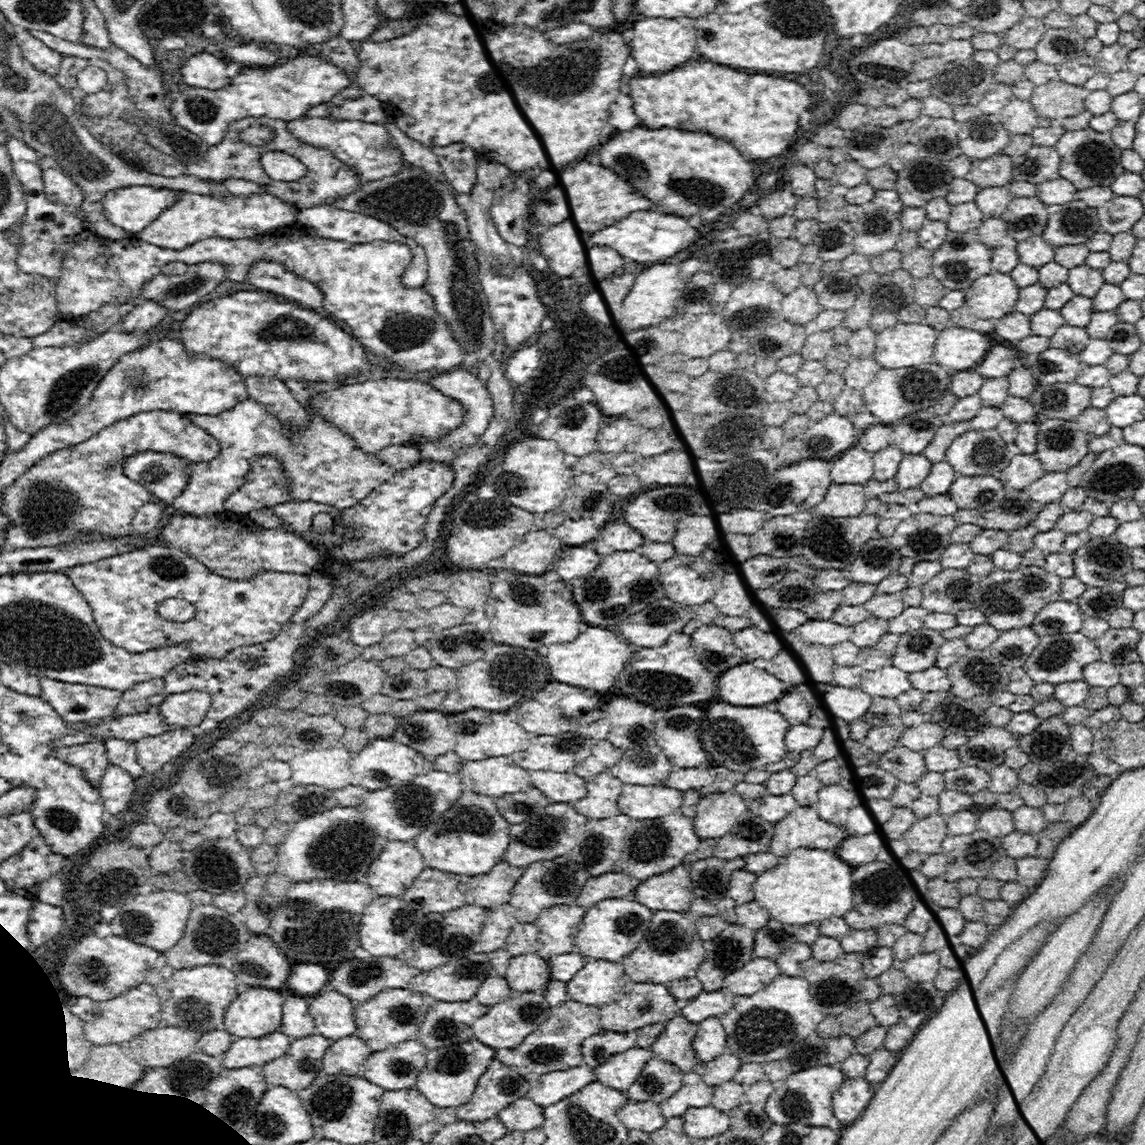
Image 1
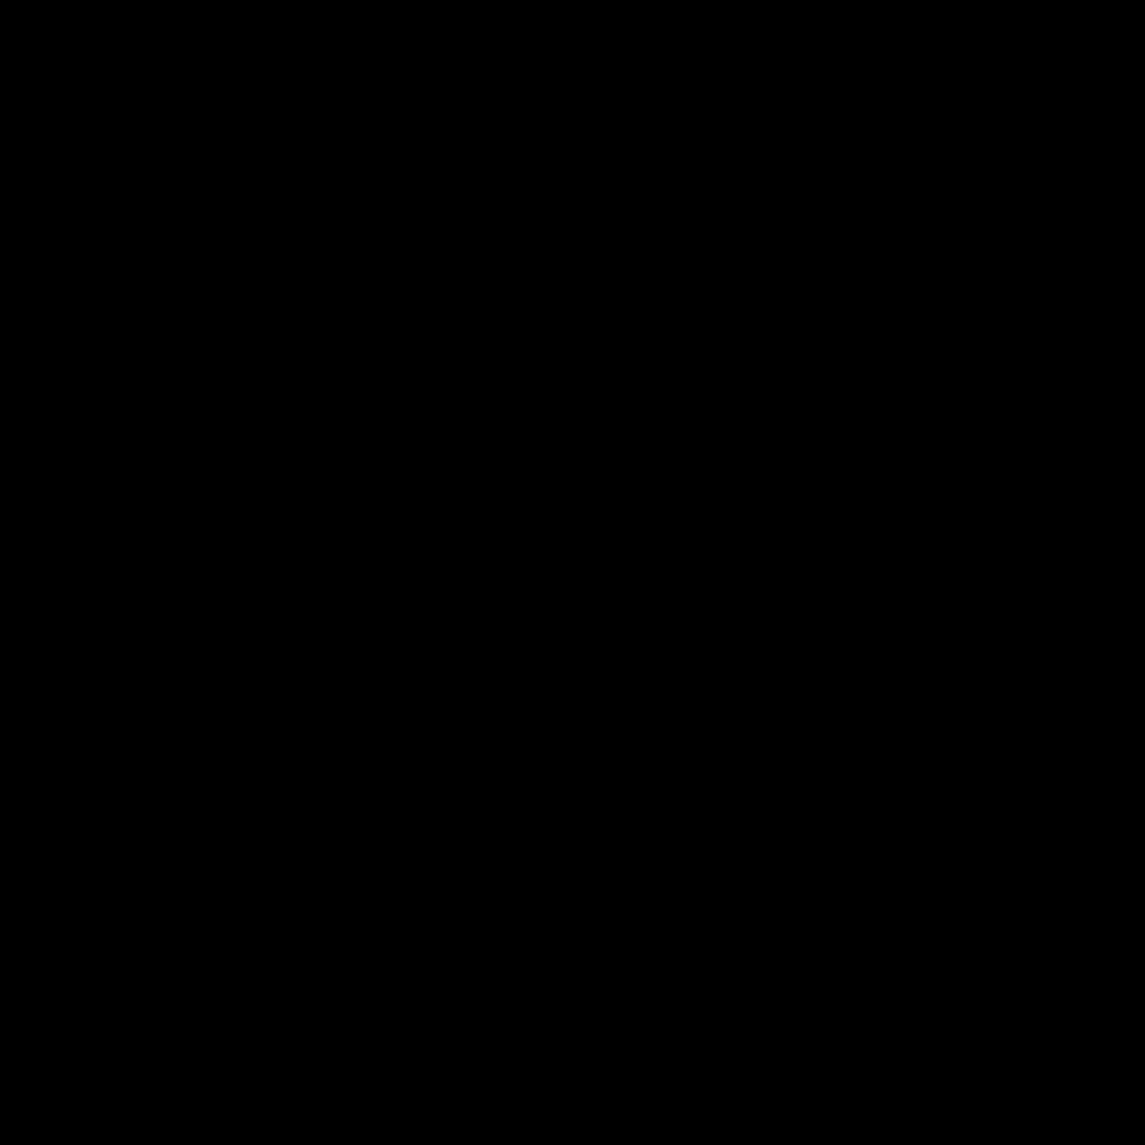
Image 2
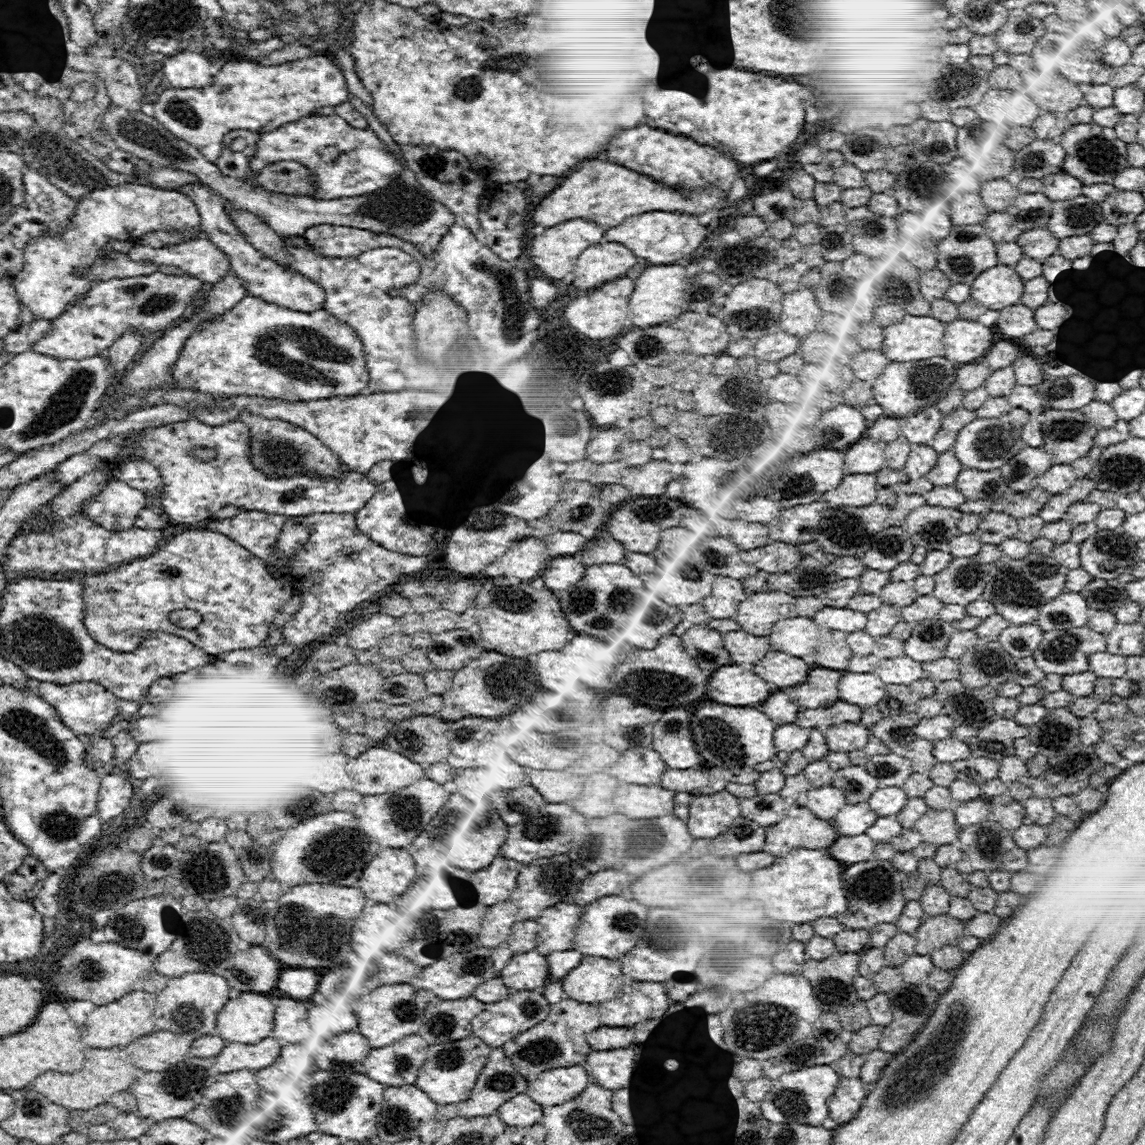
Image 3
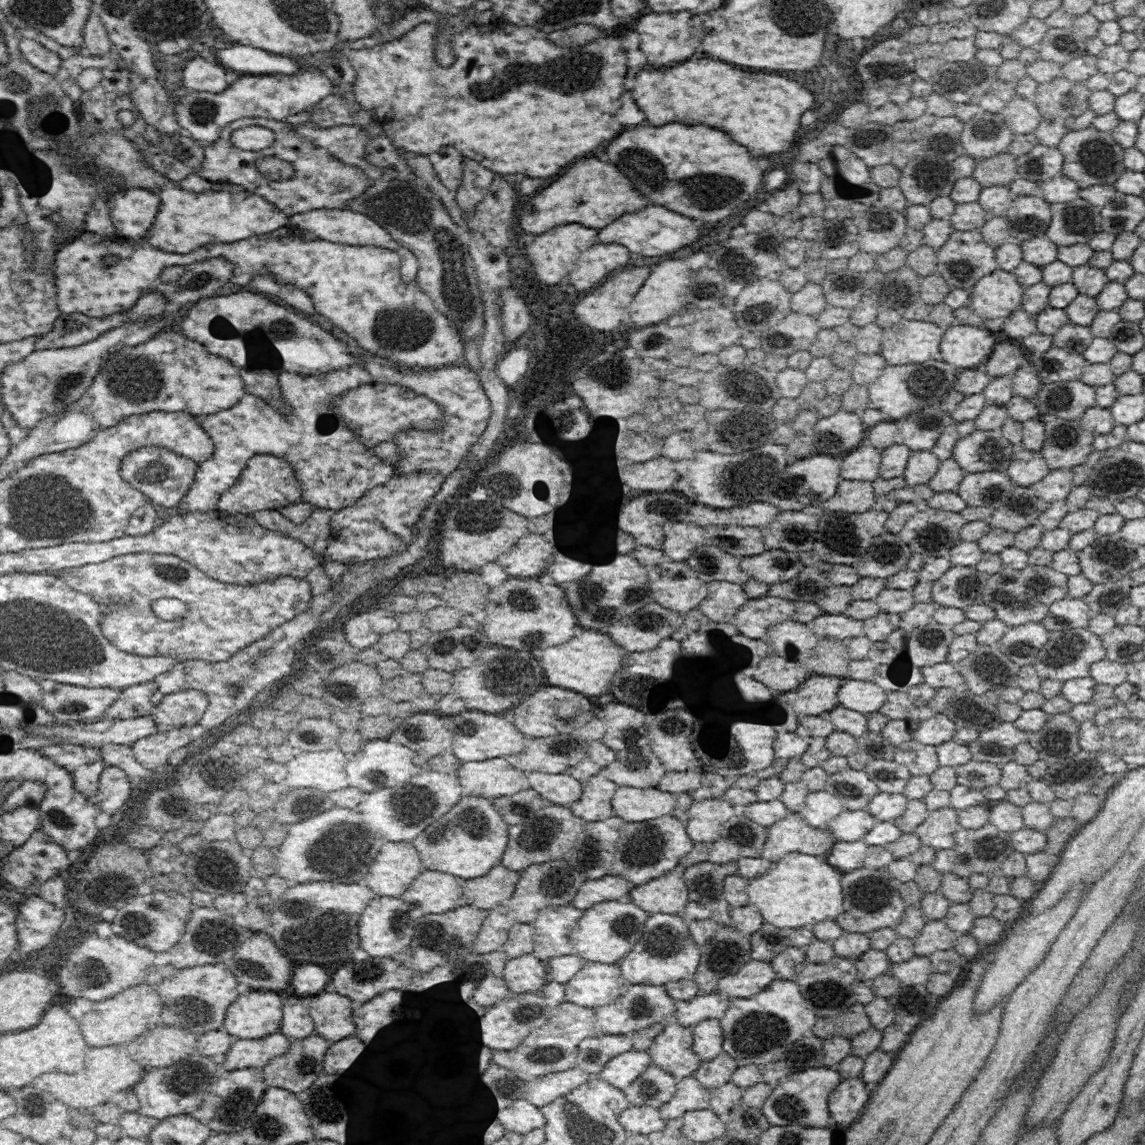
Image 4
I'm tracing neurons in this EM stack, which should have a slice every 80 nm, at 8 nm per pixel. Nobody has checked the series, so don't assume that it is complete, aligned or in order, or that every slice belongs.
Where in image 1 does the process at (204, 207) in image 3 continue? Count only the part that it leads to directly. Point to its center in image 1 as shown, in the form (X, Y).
(269, 275)

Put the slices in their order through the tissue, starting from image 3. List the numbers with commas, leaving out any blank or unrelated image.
3, 1, 4

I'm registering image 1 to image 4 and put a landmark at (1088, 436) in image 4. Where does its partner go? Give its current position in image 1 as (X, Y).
(1084, 438)

